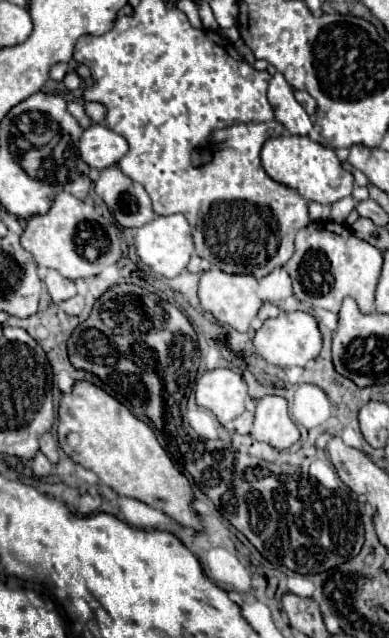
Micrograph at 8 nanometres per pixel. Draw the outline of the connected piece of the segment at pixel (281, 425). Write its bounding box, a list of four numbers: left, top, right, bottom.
[252,395,300,449]

